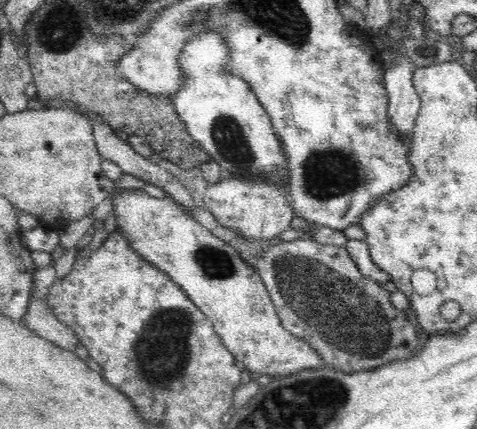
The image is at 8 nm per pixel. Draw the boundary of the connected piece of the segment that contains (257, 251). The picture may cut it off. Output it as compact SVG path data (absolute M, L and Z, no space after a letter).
M230 176L207 187L202 194L201 204L224 228L230 228L239 234L233 245L239 250L240 256L255 267L258 256L264 254L264 250L268 250L270 242L278 237L280 232L284 232L295 217L292 207L288 204L285 190L285 180L275 184L271 180Z

